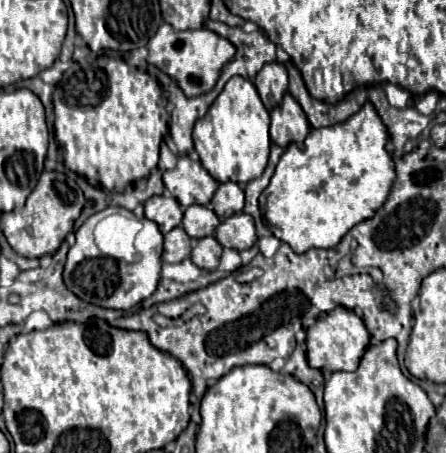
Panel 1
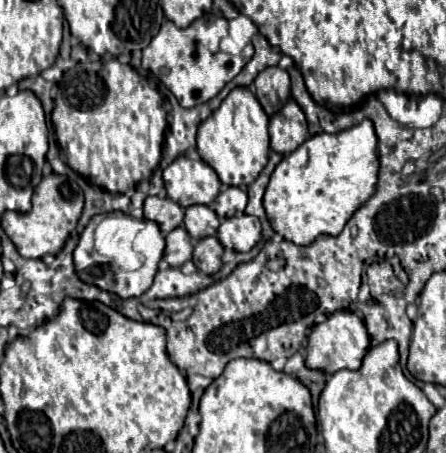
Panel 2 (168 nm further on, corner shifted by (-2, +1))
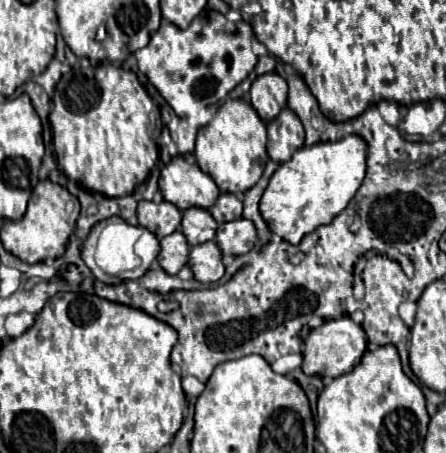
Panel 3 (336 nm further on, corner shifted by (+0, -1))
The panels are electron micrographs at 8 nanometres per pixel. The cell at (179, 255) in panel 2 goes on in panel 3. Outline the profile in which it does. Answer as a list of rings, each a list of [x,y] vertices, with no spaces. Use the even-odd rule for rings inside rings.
[[[180,230],[172,232],[172,236],[164,236],[160,240],[160,254],[158,262],[168,274],[178,274],[188,262],[190,246]]]

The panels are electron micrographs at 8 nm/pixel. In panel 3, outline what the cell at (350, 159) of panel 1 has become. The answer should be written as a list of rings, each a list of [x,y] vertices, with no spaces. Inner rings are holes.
[[[350,134],[336,142],[304,146],[292,156],[292,160],[280,164],[278,170],[272,174],[268,188],[264,190],[264,196],[260,200],[260,214],[274,234],[278,234],[282,240],[290,244],[300,244],[300,240],[306,234],[314,232],[318,226],[330,224],[336,218],[336,214],[340,214],[348,206],[356,190],[360,188],[364,176],[366,176],[366,144],[360,136]]]

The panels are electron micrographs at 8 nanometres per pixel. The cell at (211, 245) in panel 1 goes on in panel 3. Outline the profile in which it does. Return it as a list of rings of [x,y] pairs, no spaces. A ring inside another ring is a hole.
[[[204,242],[190,250],[190,270],[194,272],[194,278],[210,284],[224,276],[224,264],[222,264],[222,252],[216,246],[216,242]]]

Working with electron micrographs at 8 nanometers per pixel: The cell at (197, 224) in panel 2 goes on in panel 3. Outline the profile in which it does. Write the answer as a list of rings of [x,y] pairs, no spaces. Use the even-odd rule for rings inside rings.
[[[188,208],[182,214],[182,226],[180,228],[182,228],[182,234],[186,236],[188,244],[196,246],[196,244],[204,244],[204,242],[214,240],[218,224],[208,210]]]

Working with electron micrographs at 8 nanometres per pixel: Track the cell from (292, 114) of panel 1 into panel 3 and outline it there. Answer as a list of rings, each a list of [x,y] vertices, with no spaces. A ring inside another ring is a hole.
[[[284,108],[276,120],[268,122],[268,156],[274,162],[288,162],[292,154],[304,146],[304,128],[300,118]]]

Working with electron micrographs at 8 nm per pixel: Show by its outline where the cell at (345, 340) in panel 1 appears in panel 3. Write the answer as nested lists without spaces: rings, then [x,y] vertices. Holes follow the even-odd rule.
[[[342,316],[338,320],[328,320],[322,326],[314,328],[304,340],[304,374],[320,376],[320,378],[336,378],[350,372],[362,358],[366,350],[366,334],[360,324],[354,324],[350,316]]]

